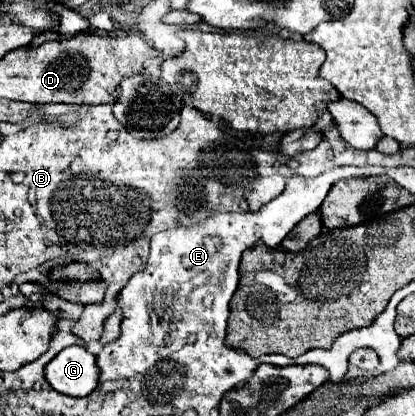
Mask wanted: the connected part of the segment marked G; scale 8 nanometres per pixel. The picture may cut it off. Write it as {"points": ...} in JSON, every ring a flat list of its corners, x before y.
{"points":[[67,347,47,365,45,379,63,395,87,397,99,383,97,359,85,347]]}

